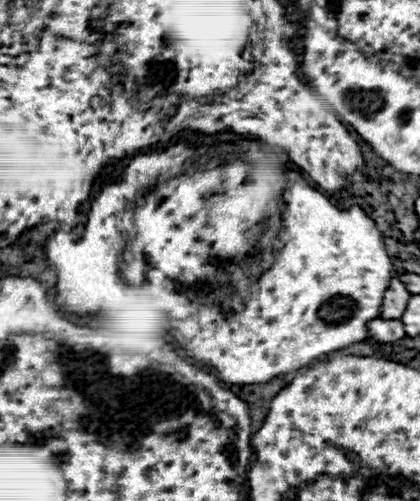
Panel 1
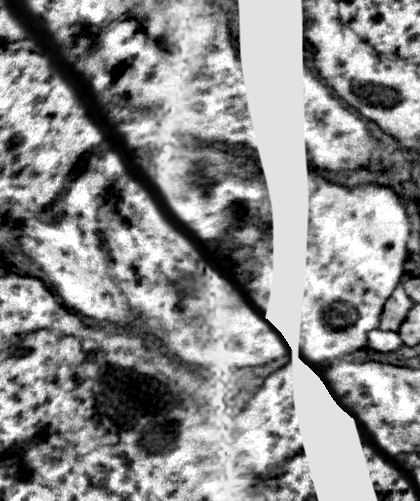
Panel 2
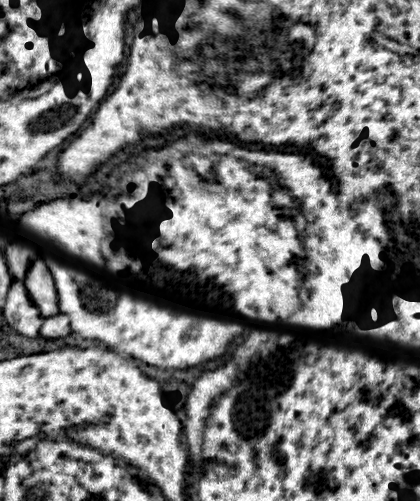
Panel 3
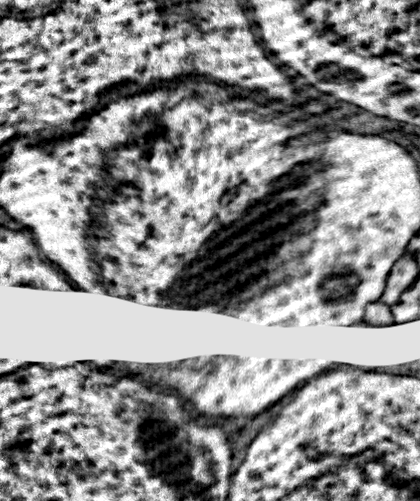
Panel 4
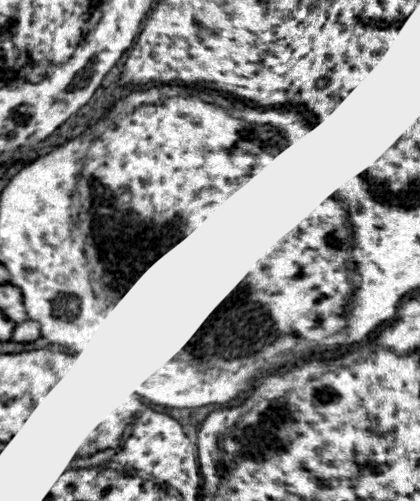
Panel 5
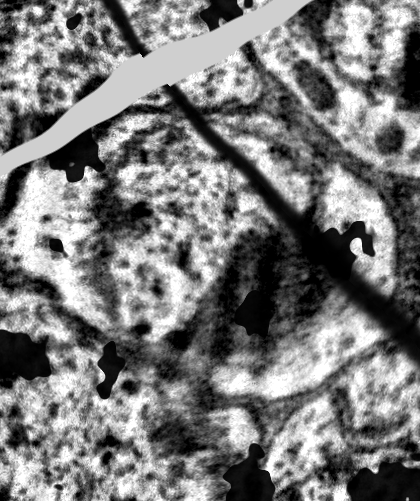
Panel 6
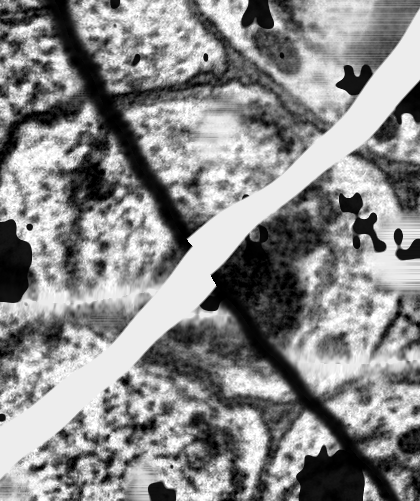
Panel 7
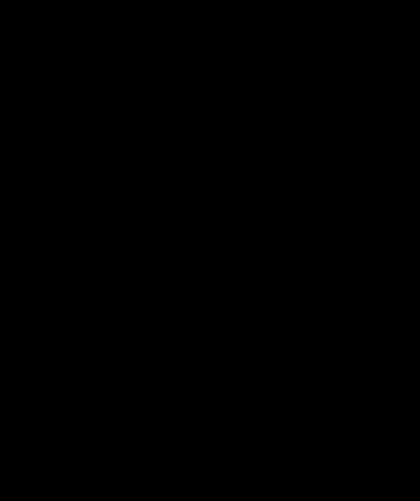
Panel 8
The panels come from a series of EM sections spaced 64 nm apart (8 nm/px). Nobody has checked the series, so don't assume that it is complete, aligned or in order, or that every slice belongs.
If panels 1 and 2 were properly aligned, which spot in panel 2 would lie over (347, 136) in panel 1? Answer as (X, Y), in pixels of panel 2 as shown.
(372, 131)

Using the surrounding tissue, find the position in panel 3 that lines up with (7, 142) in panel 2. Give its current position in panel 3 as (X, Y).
(400, 140)

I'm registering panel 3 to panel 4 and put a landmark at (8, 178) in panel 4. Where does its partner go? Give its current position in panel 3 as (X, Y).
(390, 228)

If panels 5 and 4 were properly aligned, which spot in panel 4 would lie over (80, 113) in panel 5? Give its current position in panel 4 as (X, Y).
(327, 98)

